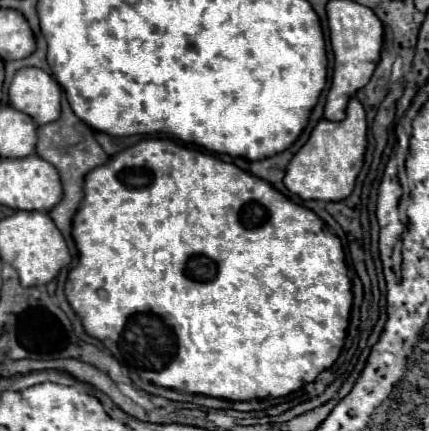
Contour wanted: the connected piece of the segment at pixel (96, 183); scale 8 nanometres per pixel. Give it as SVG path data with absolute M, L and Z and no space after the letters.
M147 138L119 152L109 162L85 176L83 190L83 202L75 214L75 220L71 222L71 236L79 250L79 262L67 276L65 296L81 318L85 332L101 340L125 368L163 388L225 400L253 400L287 396L289 392L299 390L303 384L313 382L321 370L327 370L337 360L343 348L353 302L351 280L347 276L341 240L315 212L291 202L269 182L237 168L235 164L221 162L219 158L201 150L185 148L171 138Z

